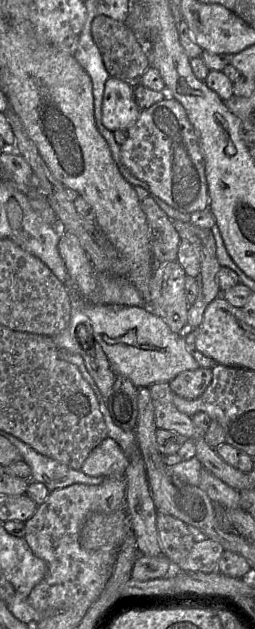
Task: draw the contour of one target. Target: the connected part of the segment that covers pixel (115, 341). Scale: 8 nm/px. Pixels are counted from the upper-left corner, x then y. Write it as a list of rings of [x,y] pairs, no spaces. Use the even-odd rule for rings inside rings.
[[[92,304],[75,306],[66,328],[59,334],[52,336],[58,349],[65,349],[72,354],[80,355],[82,346],[77,337],[77,327],[84,324],[96,343],[105,353],[112,370],[128,378],[137,388],[148,388],[157,383],[169,383],[178,374],[187,370],[196,370],[200,366],[189,352],[185,339],[181,334],[174,333],[170,327],[148,307],[131,307],[118,305]]]

